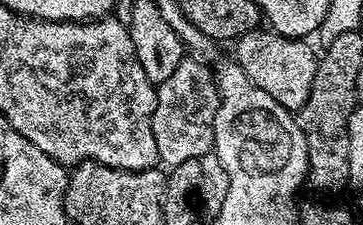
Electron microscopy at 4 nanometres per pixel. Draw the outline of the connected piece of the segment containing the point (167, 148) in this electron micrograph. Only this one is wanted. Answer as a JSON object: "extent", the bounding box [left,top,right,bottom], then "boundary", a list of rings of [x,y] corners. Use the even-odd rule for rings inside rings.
{"extent":[152,57,218,169],"boundary":[[[183,57],[180,65],[176,65],[176,73],[172,73],[172,77],[168,77],[168,81],[157,84],[156,94],[154,97],[154,111],[152,113],[152,137],[156,137],[156,149],[158,150],[158,158],[164,164],[167,163],[170,169],[184,165],[184,161],[197,161],[203,155],[211,154],[214,145],[214,114],[218,108],[218,84],[212,71],[209,71],[202,63],[197,63],[196,60],[190,59],[194,57]]]}

